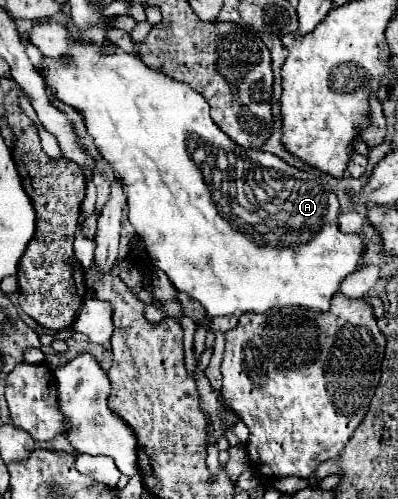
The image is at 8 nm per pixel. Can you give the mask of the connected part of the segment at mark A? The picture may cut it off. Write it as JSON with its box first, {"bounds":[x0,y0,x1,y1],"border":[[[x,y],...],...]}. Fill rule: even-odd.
{"bounds":[29,22,363,474],"border":[[[35,22],[33,28],[29,30],[29,42],[39,48],[39,52],[43,54],[43,62],[41,62],[41,70],[43,70],[43,78],[47,82],[47,90],[57,98],[61,100],[63,104],[75,108],[83,120],[85,120],[85,128],[87,128],[87,134],[93,138],[99,154],[103,160],[109,162],[111,170],[115,172],[119,184],[123,186],[125,190],[125,196],[127,196],[127,210],[129,210],[129,222],[131,226],[135,228],[135,234],[139,238],[143,238],[145,242],[145,250],[149,254],[149,258],[153,260],[153,264],[163,270],[171,284],[179,290],[179,292],[185,292],[189,294],[191,298],[195,298],[203,308],[205,308],[205,320],[201,320],[201,324],[197,324],[197,330],[195,330],[195,338],[193,338],[193,352],[195,352],[195,380],[197,380],[197,392],[199,392],[199,406],[201,406],[201,412],[207,416],[207,420],[211,422],[211,444],[207,446],[207,466],[211,470],[211,474],[217,474],[221,464],[219,464],[219,450],[217,450],[217,442],[225,436],[223,432],[223,422],[221,422],[221,408],[223,408],[223,400],[221,400],[221,394],[217,390],[211,388],[207,376],[203,370],[197,368],[197,362],[199,362],[199,356],[205,352],[205,344],[199,344],[205,340],[207,332],[209,332],[209,324],[213,318],[217,316],[239,316],[239,314],[245,314],[245,312],[265,312],[269,308],[283,308],[283,306],[305,306],[305,308],[313,308],[317,312],[327,312],[329,310],[329,300],[331,296],[339,290],[339,282],[349,276],[351,272],[355,272],[355,268],[359,266],[359,260],[361,260],[361,254],[363,254],[363,240],[357,236],[357,234],[343,234],[337,226],[337,214],[339,214],[339,202],[333,194],[331,188],[323,186],[323,184],[317,184],[315,182],[315,172],[309,172],[309,170],[297,170],[289,164],[285,164],[281,158],[269,154],[269,152],[263,152],[263,150],[245,150],[241,146],[237,146],[233,140],[229,140],[227,134],[223,134],[217,124],[211,120],[209,116],[209,104],[203,96],[199,96],[195,90],[191,90],[187,84],[183,82],[177,82],[173,80],[171,76],[159,72],[159,70],[153,70],[149,66],[145,66],[145,62],[135,56],[135,54],[129,54],[121,48],[113,50],[111,54],[105,54],[101,46],[93,44],[93,42],[83,42],[83,40],[75,40],[67,26],[65,24],[59,24],[59,22]]]}

